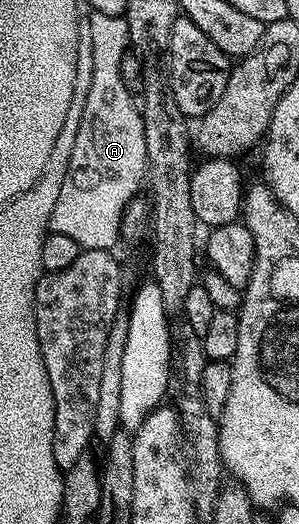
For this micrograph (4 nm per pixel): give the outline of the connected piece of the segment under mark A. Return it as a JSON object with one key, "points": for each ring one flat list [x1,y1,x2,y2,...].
{"points":[[97,64,97,68,93,68,83,119,79,122,79,134,75,138,75,150,71,150,71,162,67,166,67,178,63,178,55,210,51,210,50,229,75,238,82,250,116,249,117,240,122,239,121,219,125,216,125,207,140,193,137,191,141,188,141,179,144,181,147,176,149,159,145,127,141,109,135,100,133,104,133,96,125,85,126,78,125,72,117,70,117,64]]}

